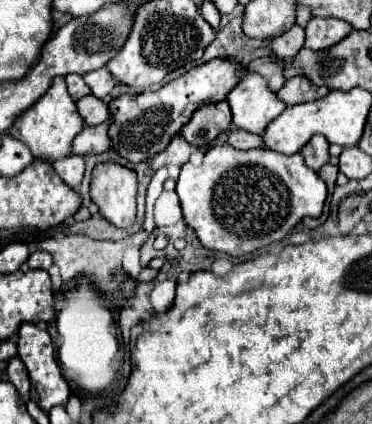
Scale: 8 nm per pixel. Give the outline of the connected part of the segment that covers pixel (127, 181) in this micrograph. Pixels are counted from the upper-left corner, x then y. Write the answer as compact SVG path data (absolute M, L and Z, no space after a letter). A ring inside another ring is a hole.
M116 162L96 164L90 196L108 222L128 228L136 218L136 172Z

